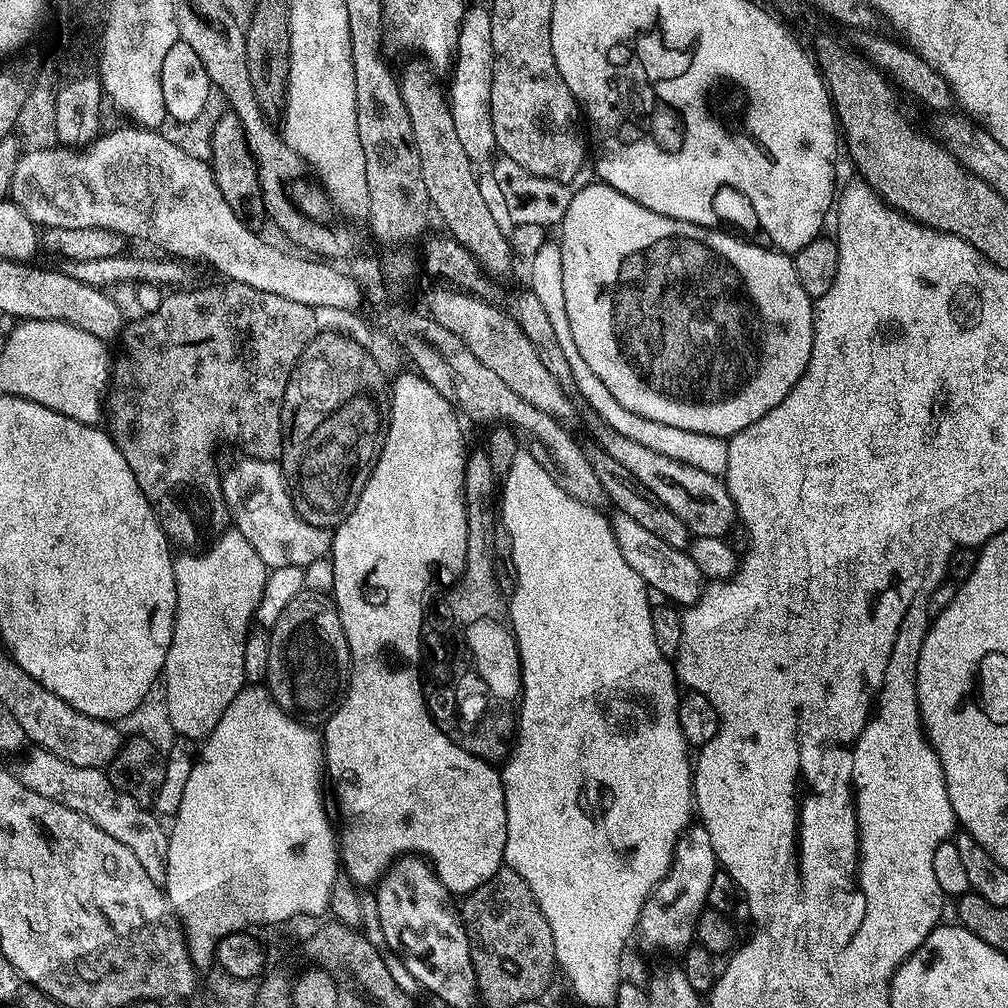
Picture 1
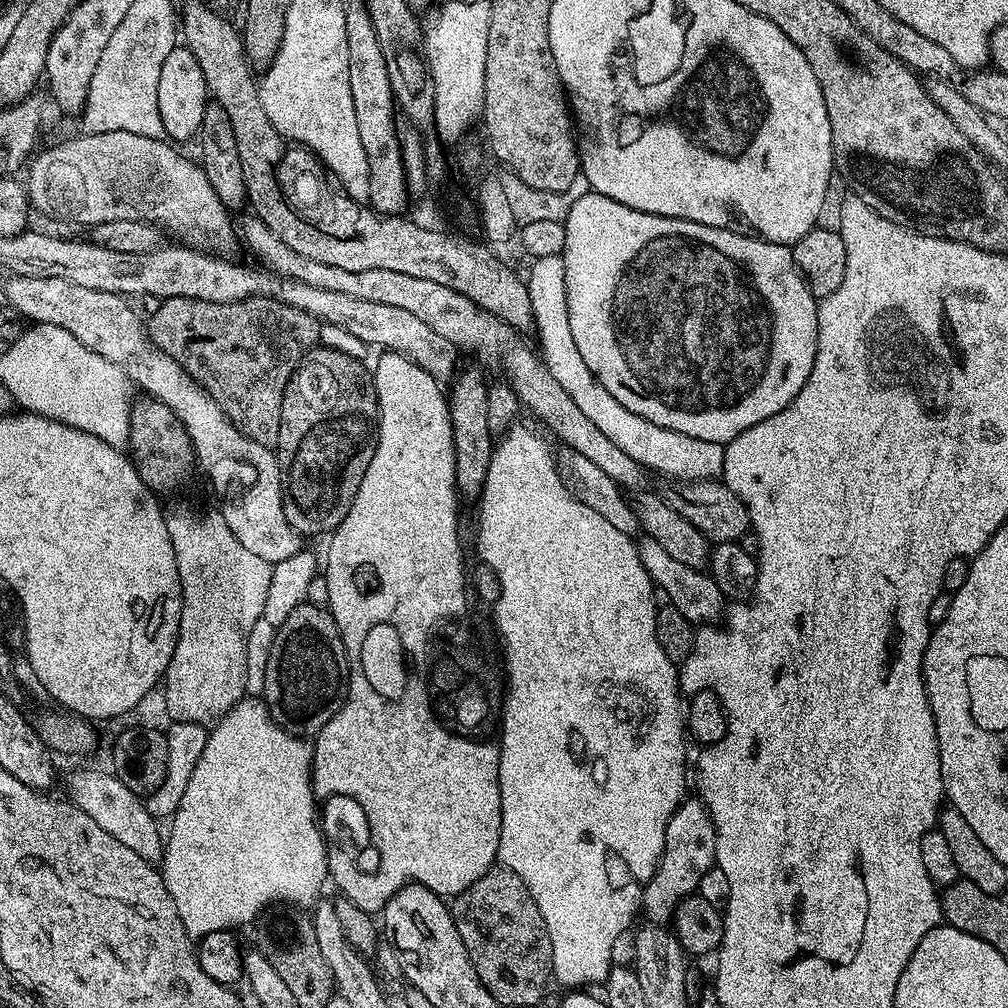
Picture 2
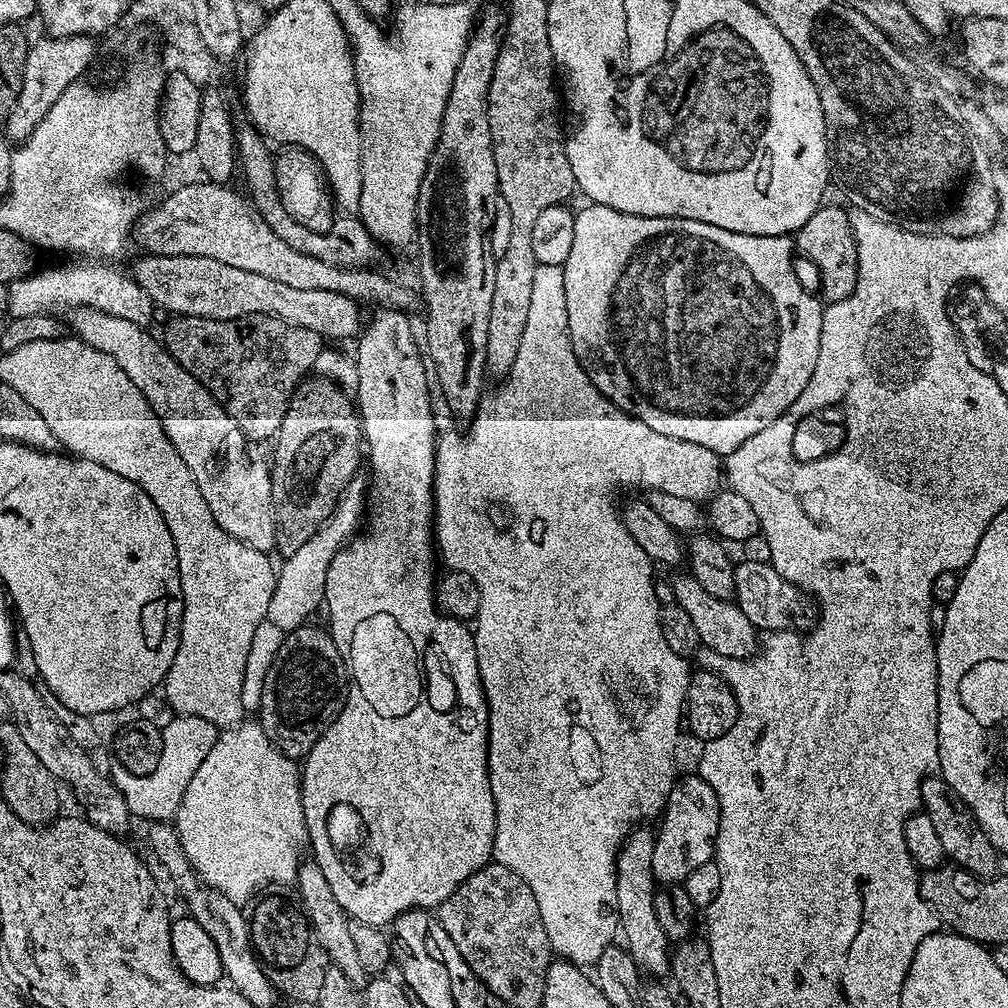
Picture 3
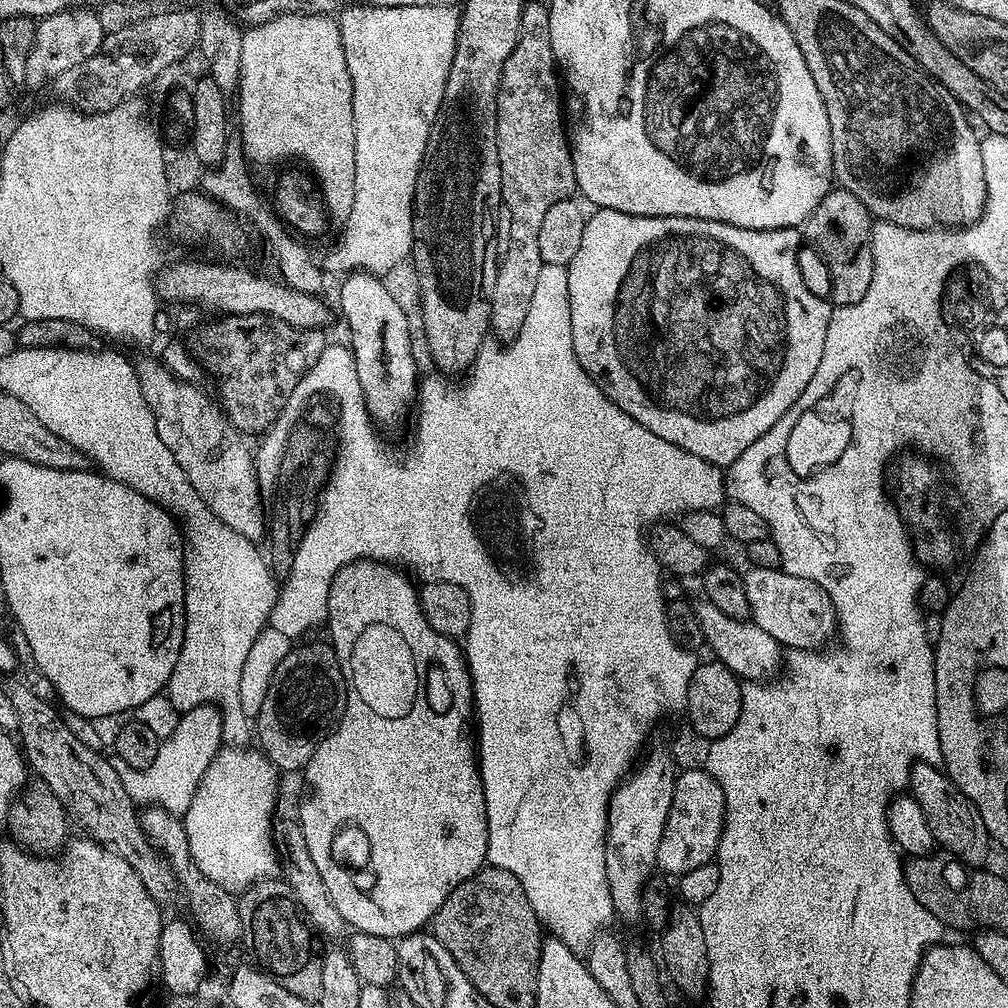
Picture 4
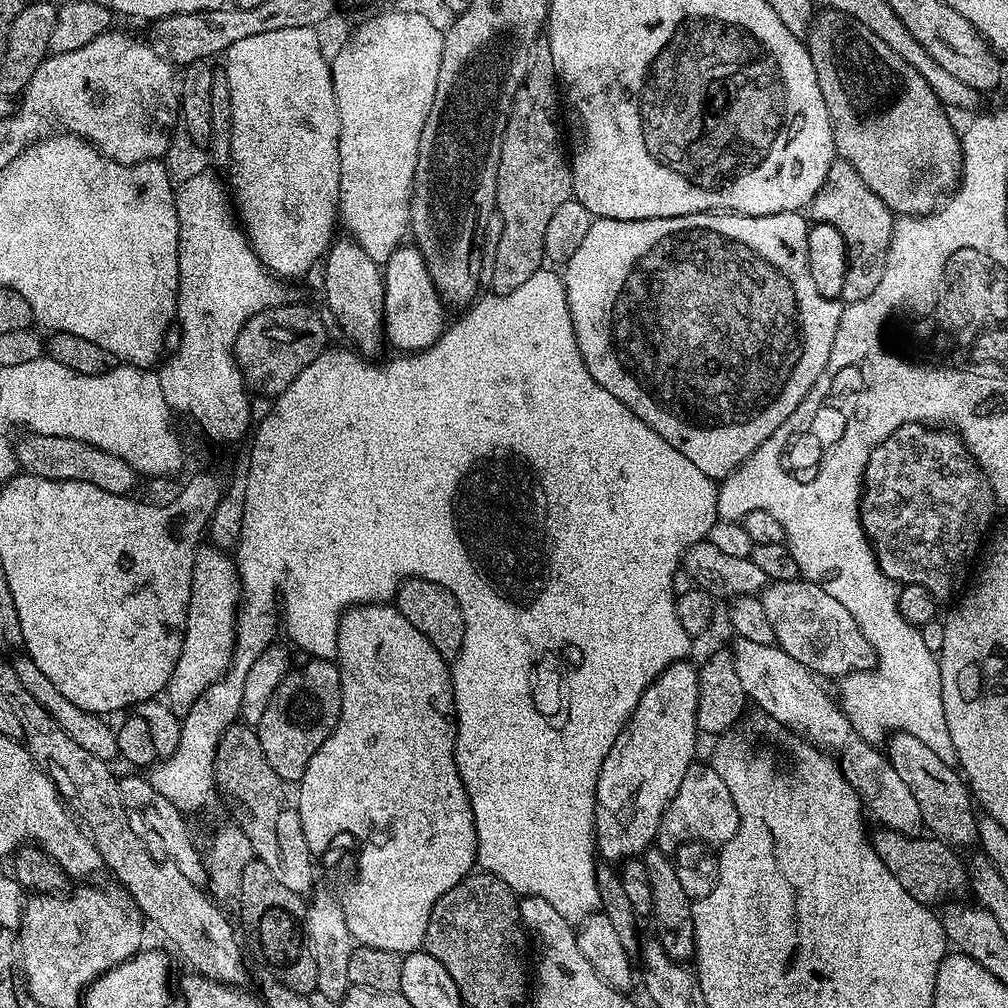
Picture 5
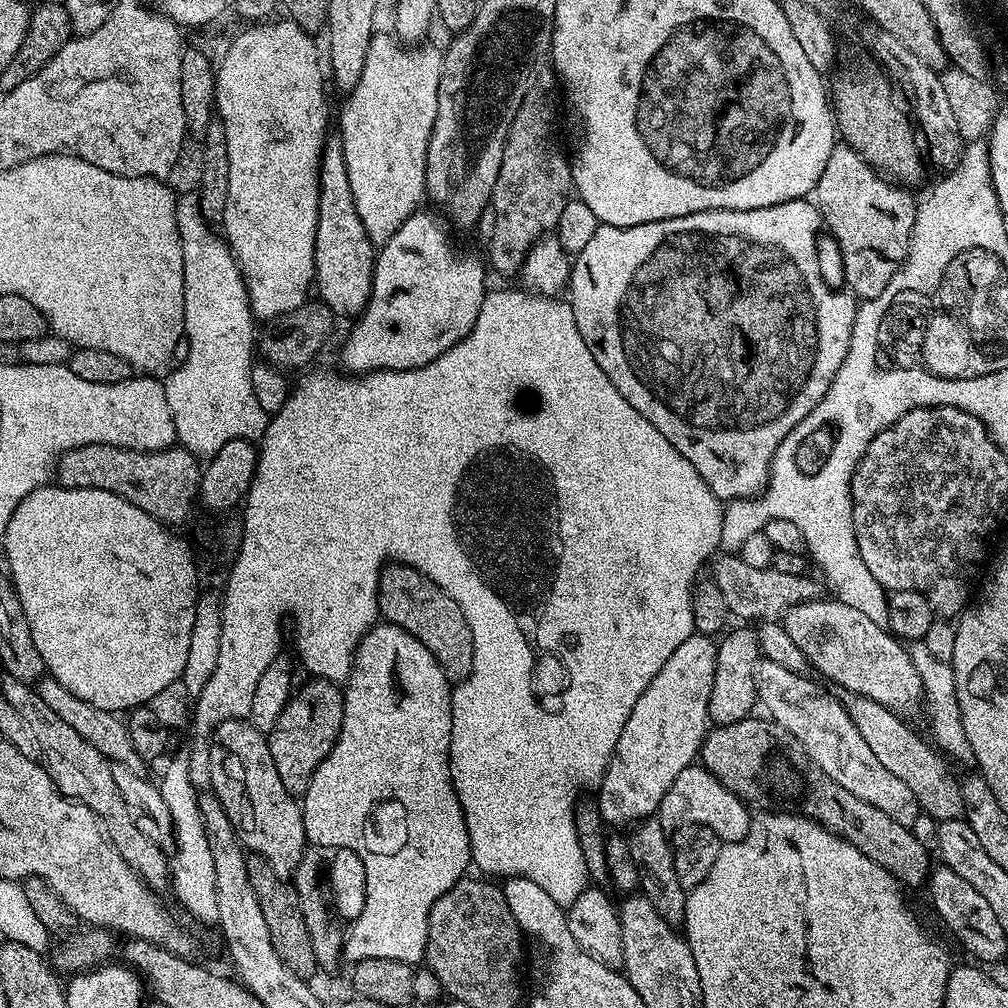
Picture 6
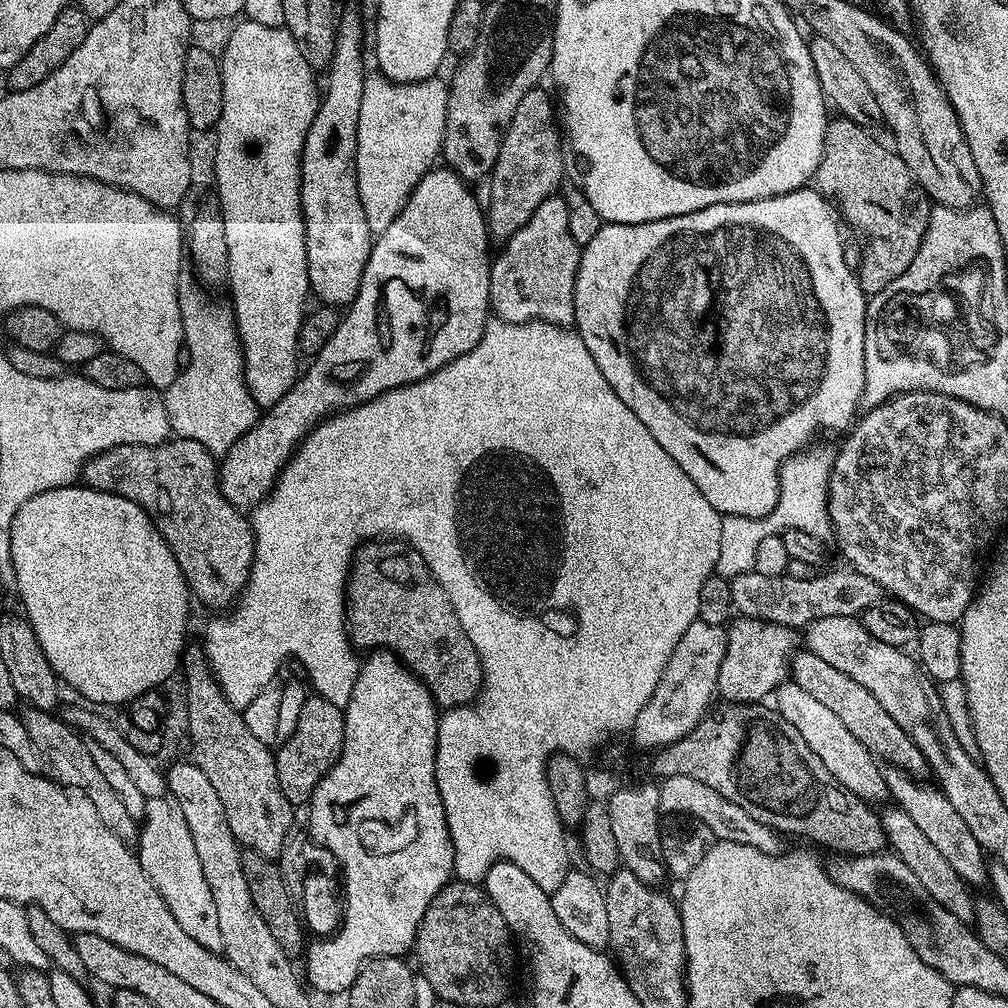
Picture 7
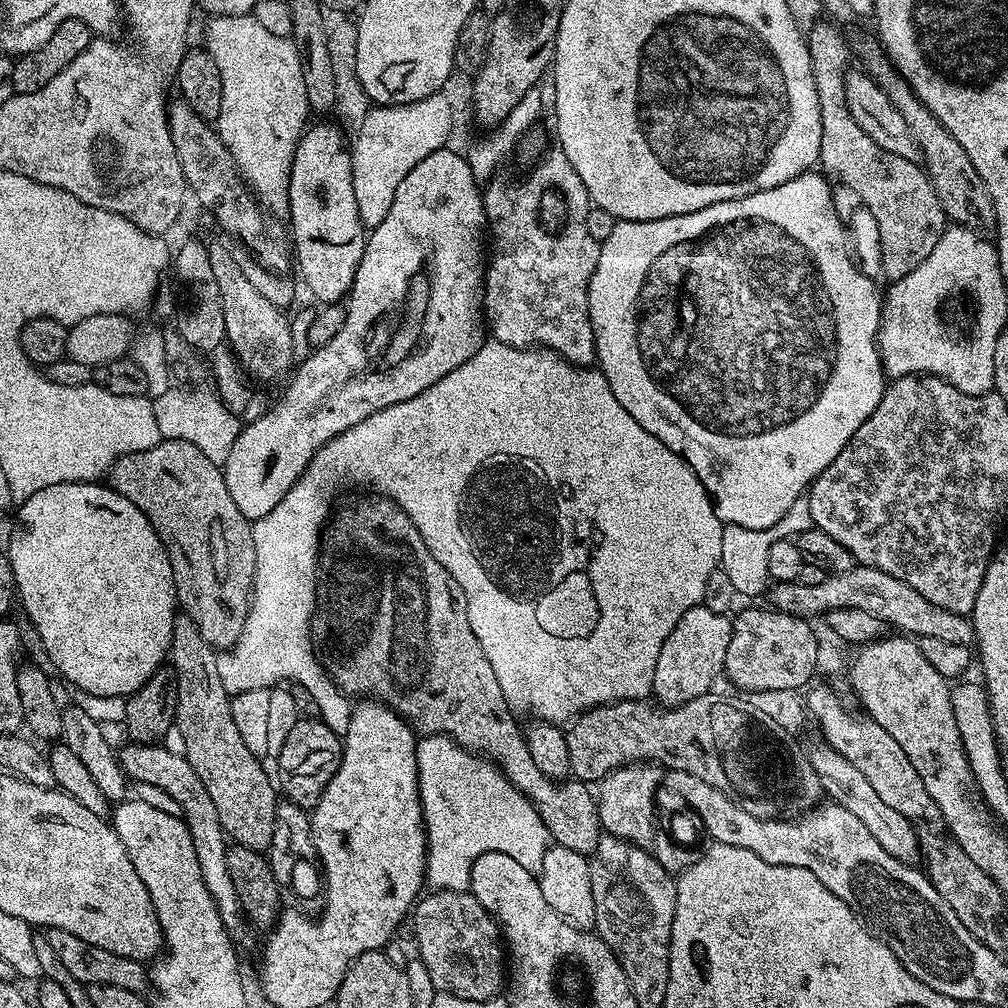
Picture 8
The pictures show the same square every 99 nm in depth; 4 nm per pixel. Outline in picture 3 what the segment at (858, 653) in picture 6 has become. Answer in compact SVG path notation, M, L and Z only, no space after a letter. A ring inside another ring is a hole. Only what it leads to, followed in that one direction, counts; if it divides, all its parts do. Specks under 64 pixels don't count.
M743 561L736 564L734 603L740 607L742 614L746 614L746 618L750 618L757 630L765 633L808 630L818 619L817 605L795 584L782 578L782 574L778 574L778 570L774 570L769 562Z

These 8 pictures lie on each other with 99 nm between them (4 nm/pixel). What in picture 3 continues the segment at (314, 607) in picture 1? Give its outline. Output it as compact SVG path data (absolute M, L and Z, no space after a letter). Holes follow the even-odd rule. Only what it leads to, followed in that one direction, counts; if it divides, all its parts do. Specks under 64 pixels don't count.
M301 626L285 635L282 650L266 674L266 686L262 686L262 702L258 709L258 723L264 733L272 739L272 745L282 754L293 758L303 758L308 751L322 738L324 731L333 724L348 700L348 668L344 664L338 646L332 641L331 632L320 628Z

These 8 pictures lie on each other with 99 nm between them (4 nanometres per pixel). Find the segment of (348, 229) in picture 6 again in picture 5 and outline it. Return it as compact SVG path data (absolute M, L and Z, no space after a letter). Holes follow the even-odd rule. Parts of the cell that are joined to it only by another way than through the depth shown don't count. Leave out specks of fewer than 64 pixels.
M351 238L337 239L323 261L324 296L328 299L327 311L336 316L336 323L357 344L365 357L372 358L380 348L380 339L386 336L386 289L382 268Z

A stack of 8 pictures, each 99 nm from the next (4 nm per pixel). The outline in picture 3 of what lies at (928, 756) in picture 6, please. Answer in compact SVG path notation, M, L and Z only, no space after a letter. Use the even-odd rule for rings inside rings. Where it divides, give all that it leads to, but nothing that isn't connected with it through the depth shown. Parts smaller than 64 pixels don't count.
M933 774L921 782L920 803L922 811L930 818L930 823L942 841L945 857L957 869L981 878L992 878L997 875L996 867L1002 863L1001 857L990 842L990 838L986 838L982 826L978 826L978 822L966 806L966 802L962 802L962 798L958 798L958 794L954 794L954 790L950 790L950 786L944 781L943 776Z

